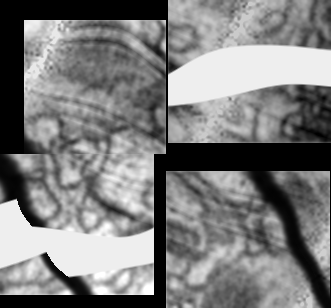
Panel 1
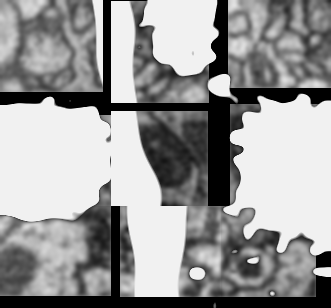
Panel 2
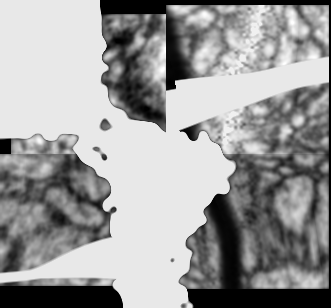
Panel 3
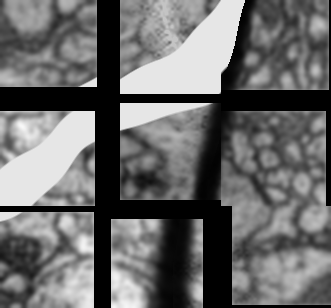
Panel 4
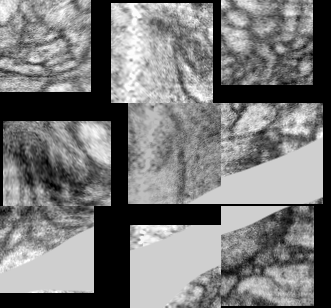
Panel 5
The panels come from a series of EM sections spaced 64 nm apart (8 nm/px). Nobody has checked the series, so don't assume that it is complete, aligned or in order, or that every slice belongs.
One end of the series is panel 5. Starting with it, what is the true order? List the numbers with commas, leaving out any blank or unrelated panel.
5, 3, 4, 2, 1

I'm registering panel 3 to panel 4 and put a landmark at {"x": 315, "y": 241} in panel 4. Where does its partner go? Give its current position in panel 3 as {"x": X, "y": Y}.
{"x": 304, "y": 258}

